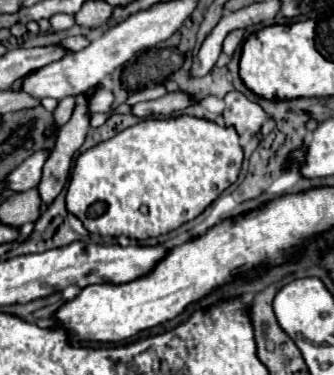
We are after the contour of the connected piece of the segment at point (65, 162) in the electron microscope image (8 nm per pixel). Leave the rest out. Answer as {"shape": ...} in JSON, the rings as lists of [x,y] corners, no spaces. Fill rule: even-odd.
{"shape":[[[96,87],[78,95],[70,121],[58,129],[56,145],[50,151],[50,157],[46,159],[46,165],[42,171],[42,181],[38,185],[40,197],[46,205],[50,205],[56,199],[56,195],[62,191],[62,187],[66,183],[64,177],[68,179],[68,173],[70,173],[72,157],[84,143],[84,137],[90,129],[90,113],[86,113],[86,105],[94,93],[96,93]]]}

